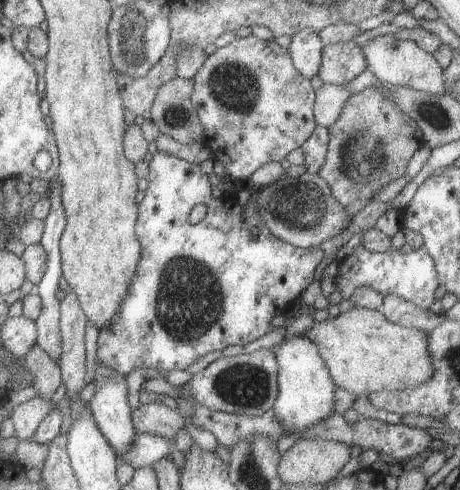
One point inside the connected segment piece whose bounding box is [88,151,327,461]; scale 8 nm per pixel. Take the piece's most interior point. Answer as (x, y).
(202, 287)

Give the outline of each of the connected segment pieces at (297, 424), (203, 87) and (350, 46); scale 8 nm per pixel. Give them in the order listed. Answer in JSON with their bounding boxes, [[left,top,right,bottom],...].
[[273,335,336,455],[191,34,318,185],[319,42,368,86]]

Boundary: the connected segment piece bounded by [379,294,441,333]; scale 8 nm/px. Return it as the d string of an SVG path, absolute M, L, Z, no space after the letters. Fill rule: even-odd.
M390 294L383 297L383 303L379 310L390 322L400 326L423 329L427 333L432 332L441 323L441 314L430 312L414 306L412 302Z

